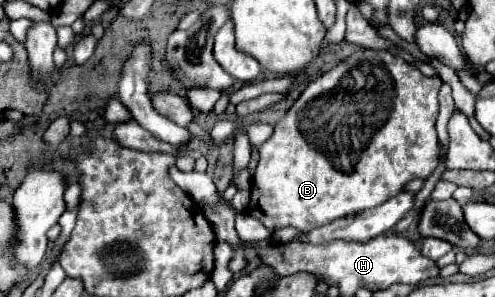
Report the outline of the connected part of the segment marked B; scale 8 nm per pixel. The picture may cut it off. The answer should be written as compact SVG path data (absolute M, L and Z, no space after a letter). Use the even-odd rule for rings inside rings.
M368 49L356 51L346 61L338 63L332 71L328 71L322 77L318 77L316 81L312 81L304 89L304 93L298 97L298 101L292 105L292 109L278 121L272 137L260 147L260 161L256 165L254 177L252 177L252 181L254 181L252 195L256 195L258 209L266 217L256 217L256 219L260 219L264 223L264 227L272 233L278 229L284 229L284 227L294 227L298 231L310 231L312 227L326 225L348 213L358 213L358 211L364 211L364 209L370 209L370 207L376 207L376 205L388 201L392 195L398 195L402 191L402 187L412 179L428 179L434 173L434 169L438 167L438 159L440 159L440 139L438 139L436 127L434 127L436 117L438 117L438 91L440 91L440 77L426 77L418 69L414 69L410 63L406 63L402 57L396 57L388 51L368 51Z

